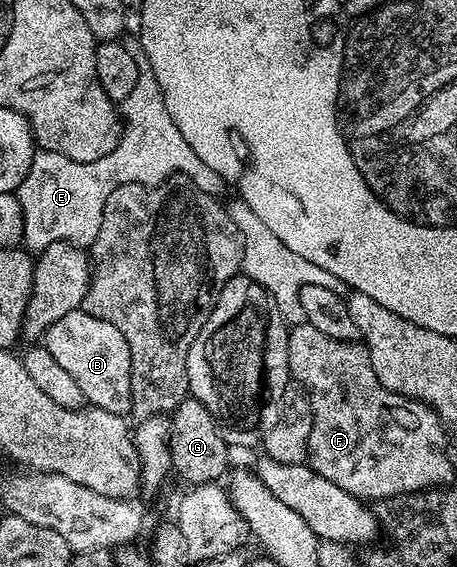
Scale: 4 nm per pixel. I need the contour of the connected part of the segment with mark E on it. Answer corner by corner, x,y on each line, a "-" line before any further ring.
141,44
130,45
132,55
136,59
138,78
136,87
128,94
128,99
120,103
120,121
122,136
118,138
116,147
112,152
95,161
73,161
63,153
48,153
45,151
35,152
34,161
16,190
18,202
22,204
23,210
34,209
34,221
38,225
27,224
24,229
24,245
27,250
41,251
47,249
57,241
69,241
71,245
88,247
96,239
96,231
100,231
100,219
104,215
104,203
116,187
124,183
140,183
141,185
159,185
161,181
167,181
169,177
181,175
190,178
200,187
200,191
221,194
224,182
188,143
184,143
184,135
172,123
172,115
168,115
168,107
164,107
164,95
160,91
160,83
156,83
156,75
152,75
152,63
142,53

